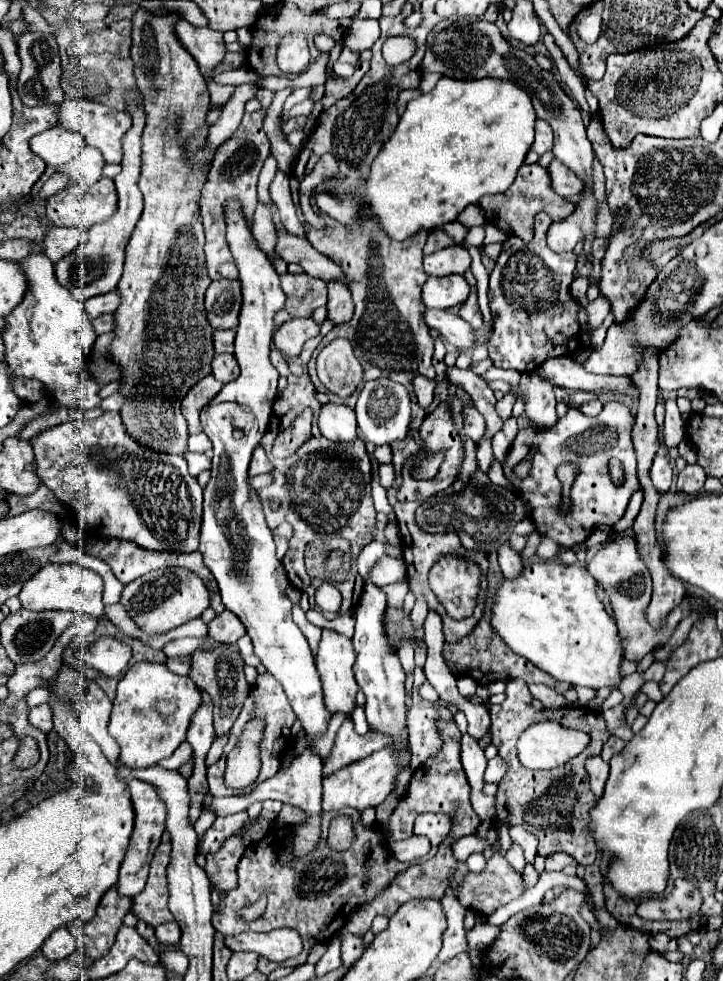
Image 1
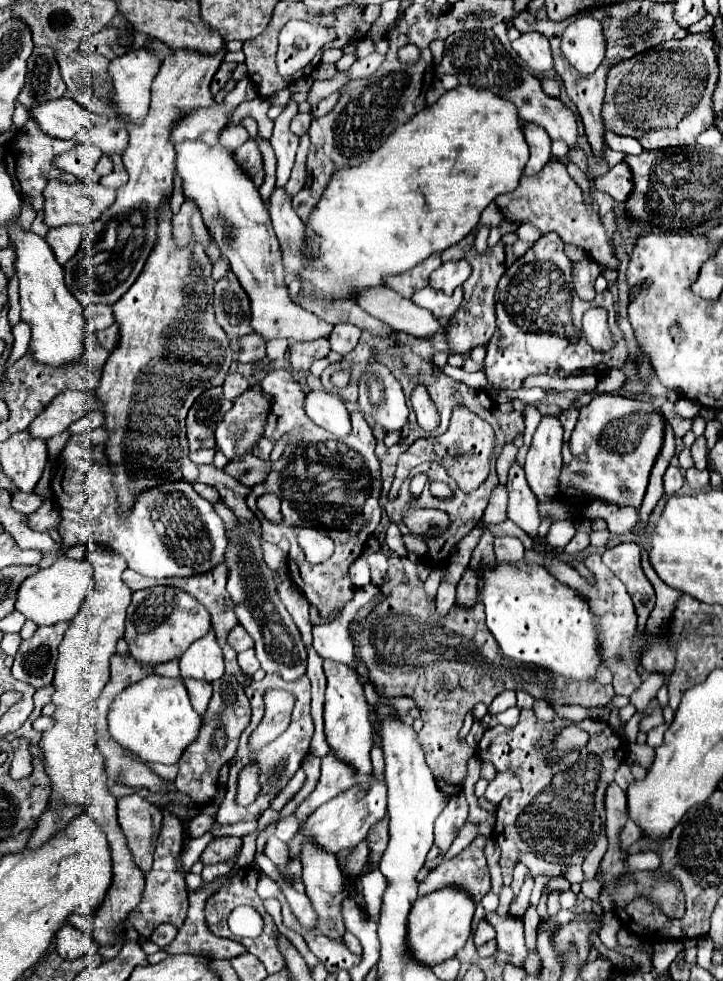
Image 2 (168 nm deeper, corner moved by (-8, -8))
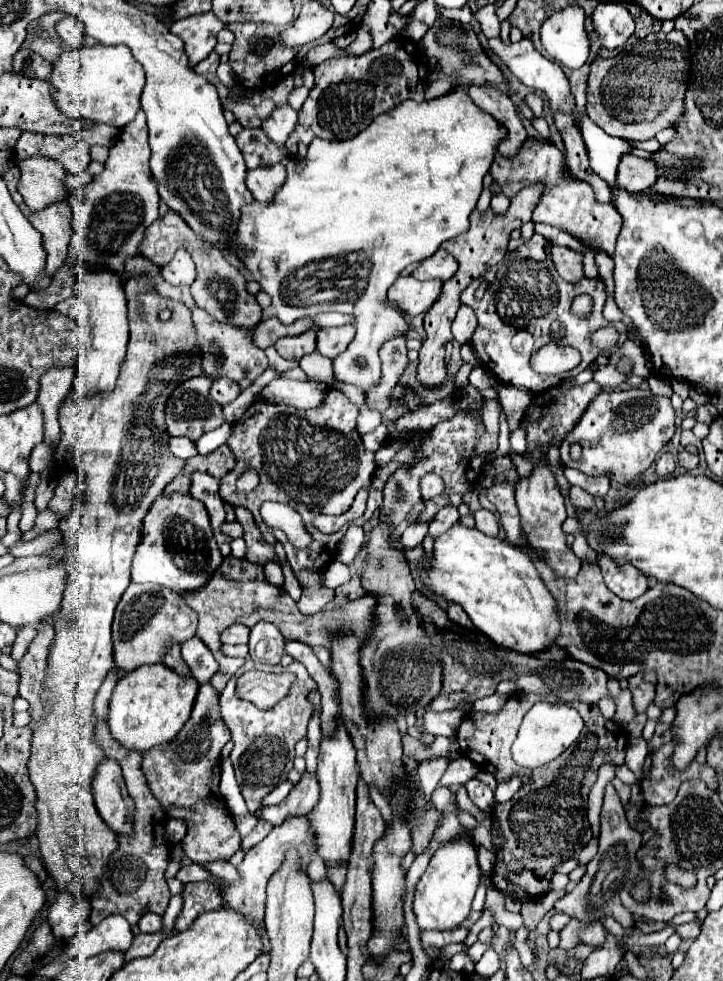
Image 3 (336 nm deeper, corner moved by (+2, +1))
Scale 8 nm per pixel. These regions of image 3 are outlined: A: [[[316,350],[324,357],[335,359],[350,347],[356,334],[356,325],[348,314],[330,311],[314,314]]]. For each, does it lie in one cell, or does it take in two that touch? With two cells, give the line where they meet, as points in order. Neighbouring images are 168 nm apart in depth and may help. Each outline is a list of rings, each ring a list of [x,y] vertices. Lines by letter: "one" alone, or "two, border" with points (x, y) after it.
A: two, border (352, 322), (337, 326), (321, 327), (316, 330)

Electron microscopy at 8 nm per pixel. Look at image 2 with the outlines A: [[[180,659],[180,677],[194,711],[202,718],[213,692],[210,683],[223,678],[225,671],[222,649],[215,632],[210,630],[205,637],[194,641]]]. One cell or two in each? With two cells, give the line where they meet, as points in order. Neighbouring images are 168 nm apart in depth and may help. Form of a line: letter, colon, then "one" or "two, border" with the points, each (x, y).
A: two, border (183, 678), (198, 678), (209, 684)

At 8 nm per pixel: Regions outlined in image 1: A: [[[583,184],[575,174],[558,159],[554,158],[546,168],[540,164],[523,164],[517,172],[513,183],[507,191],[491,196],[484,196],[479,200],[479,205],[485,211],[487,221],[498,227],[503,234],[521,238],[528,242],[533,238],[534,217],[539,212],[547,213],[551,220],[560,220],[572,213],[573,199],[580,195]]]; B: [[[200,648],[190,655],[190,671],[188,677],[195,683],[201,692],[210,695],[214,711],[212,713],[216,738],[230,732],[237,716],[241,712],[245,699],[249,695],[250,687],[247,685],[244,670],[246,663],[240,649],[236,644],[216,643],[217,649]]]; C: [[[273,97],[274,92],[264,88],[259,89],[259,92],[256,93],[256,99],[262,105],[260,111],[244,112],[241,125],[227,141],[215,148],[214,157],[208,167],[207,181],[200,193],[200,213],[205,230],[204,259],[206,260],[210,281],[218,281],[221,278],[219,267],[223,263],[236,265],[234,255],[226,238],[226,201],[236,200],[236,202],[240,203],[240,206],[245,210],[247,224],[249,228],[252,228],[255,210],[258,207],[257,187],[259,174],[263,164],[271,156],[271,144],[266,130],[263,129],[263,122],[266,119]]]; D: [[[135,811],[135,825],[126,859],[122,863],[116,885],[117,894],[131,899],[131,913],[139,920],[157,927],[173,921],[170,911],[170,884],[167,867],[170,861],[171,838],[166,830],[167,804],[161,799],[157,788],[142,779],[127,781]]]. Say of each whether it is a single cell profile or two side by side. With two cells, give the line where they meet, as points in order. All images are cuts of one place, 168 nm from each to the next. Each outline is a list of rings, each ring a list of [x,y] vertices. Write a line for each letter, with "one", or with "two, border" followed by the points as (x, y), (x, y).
A: two, border (546, 167), (551, 188), (557, 194), (568, 199)
B: one
C: one
D: two, border (165, 829), (150, 861), (144, 887), (137, 894), (129, 897)

